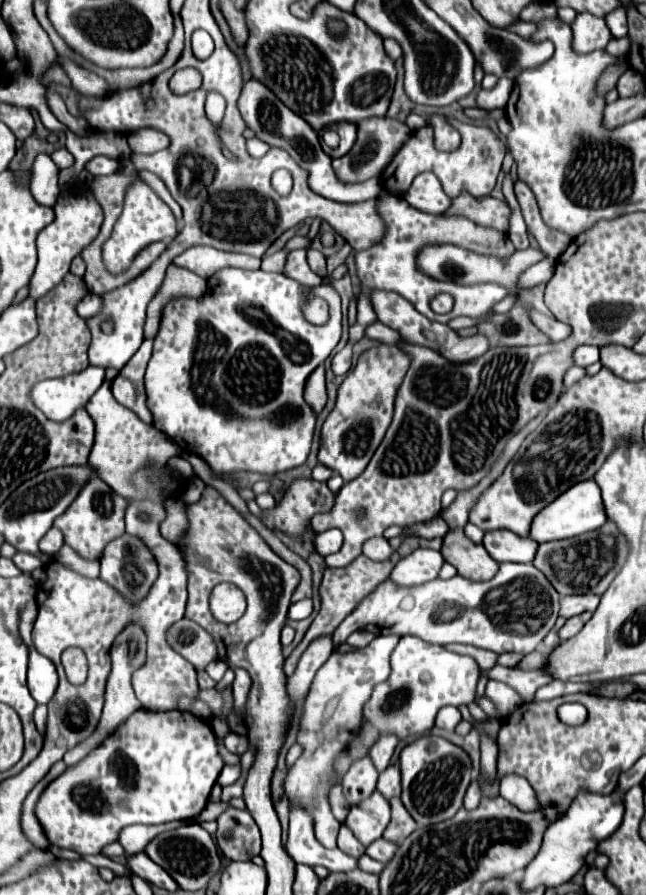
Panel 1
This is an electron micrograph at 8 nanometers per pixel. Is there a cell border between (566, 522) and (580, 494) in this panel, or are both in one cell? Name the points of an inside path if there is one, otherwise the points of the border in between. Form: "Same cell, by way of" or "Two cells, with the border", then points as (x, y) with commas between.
Same cell, by way of (576, 508)

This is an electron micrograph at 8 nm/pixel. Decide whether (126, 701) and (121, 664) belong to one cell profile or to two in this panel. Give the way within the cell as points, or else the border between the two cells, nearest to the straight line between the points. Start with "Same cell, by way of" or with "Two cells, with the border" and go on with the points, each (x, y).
Same cell, by way of (123, 683)

